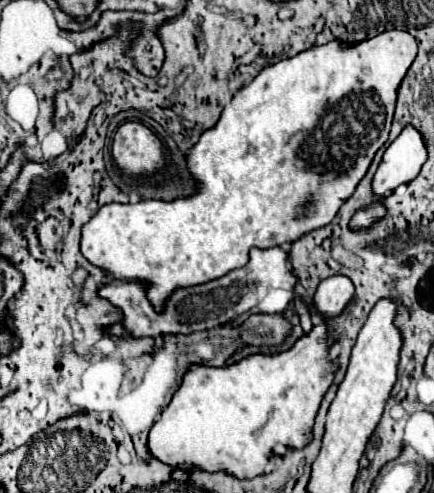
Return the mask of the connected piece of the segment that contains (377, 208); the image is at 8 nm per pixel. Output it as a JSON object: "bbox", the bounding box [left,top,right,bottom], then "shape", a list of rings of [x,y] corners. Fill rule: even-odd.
{"bbox":[350,202,386,228],"shape":[[[374,202],[370,208],[364,208],[362,212],[356,212],[356,214],[354,214],[354,218],[352,218],[352,222],[350,222],[350,226],[352,226],[352,228],[370,226],[370,224],[378,222],[384,214],[386,214],[386,212],[384,212],[382,204],[380,204],[380,202]]]}

